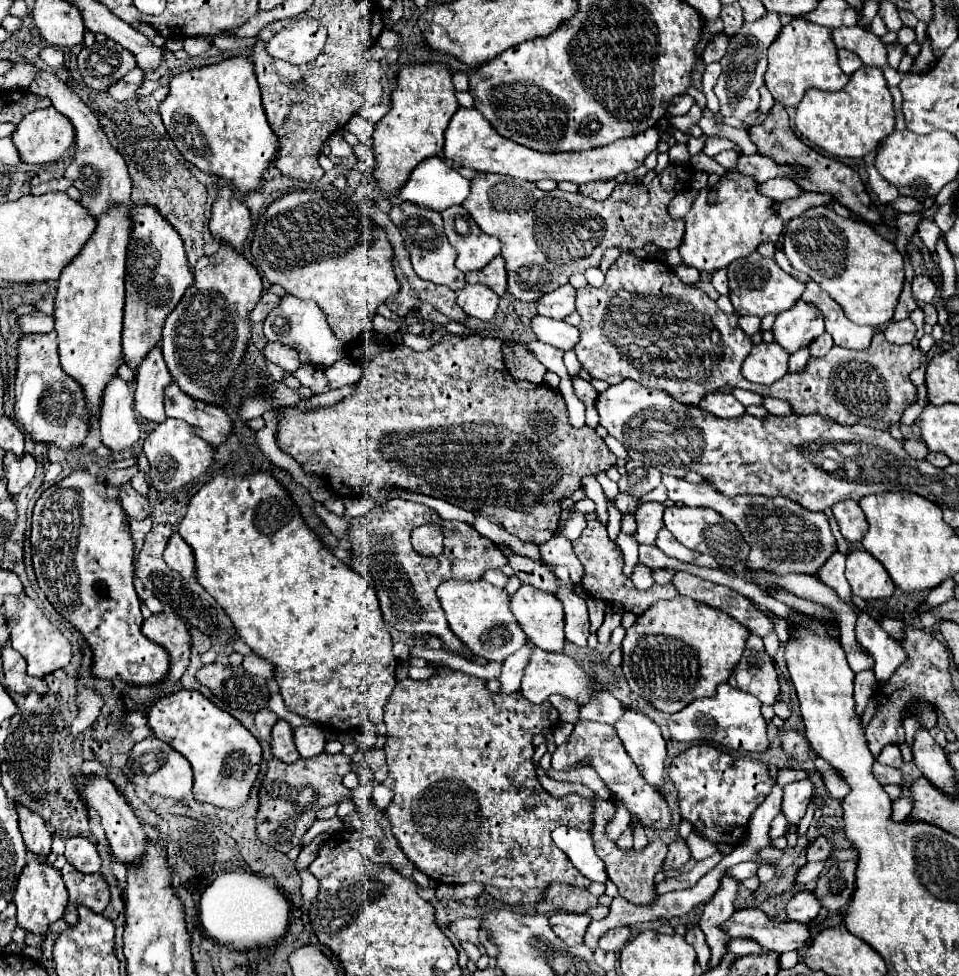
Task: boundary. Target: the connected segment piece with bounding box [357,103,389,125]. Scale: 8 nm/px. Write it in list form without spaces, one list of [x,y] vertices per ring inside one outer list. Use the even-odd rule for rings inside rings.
[[[379,103],[379,105],[363,105],[363,107],[357,111],[357,115],[361,115],[363,119],[367,119],[371,125],[375,125],[387,111],[389,111],[389,107],[383,105],[383,103]]]

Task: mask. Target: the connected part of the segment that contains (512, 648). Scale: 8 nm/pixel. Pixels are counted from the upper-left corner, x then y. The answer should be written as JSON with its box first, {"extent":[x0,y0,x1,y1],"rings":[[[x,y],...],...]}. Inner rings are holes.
{"extent":[437,579,525,661],"rings":[[[485,579],[479,581],[443,581],[437,587],[437,597],[447,615],[451,631],[473,651],[487,661],[503,661],[525,645],[525,633],[509,611],[509,593]]]}

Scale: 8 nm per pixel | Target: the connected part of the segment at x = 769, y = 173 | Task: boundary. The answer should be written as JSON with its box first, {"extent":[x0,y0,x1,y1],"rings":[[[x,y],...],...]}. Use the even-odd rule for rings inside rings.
{"extent":[737,155,795,183],"rings":[[[741,155],[739,163],[737,163],[737,171],[743,175],[749,175],[753,179],[757,179],[757,183],[763,183],[771,177],[791,177],[795,173],[793,167],[785,167],[785,165],[777,165],[773,159],[763,157],[763,155]]]}

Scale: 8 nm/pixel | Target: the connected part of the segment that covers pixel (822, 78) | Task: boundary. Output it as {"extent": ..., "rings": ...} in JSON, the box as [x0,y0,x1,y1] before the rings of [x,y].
{"extent":[765,19,849,107],"rings":[[[793,19],[783,27],[781,35],[769,47],[769,67],[765,73],[765,85],[773,99],[781,101],[785,107],[797,107],[807,89],[839,91],[847,85],[849,75],[839,69],[837,47],[829,39],[829,29],[805,23],[803,19]]]}

